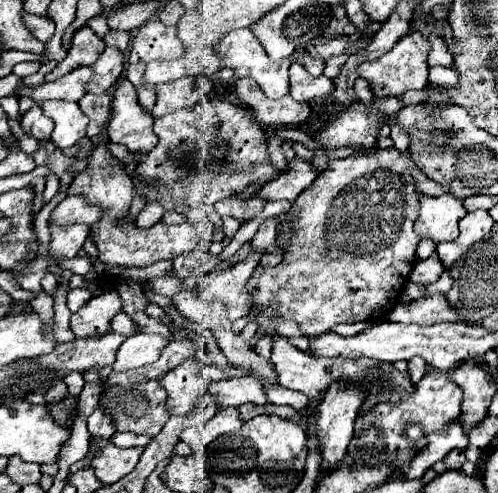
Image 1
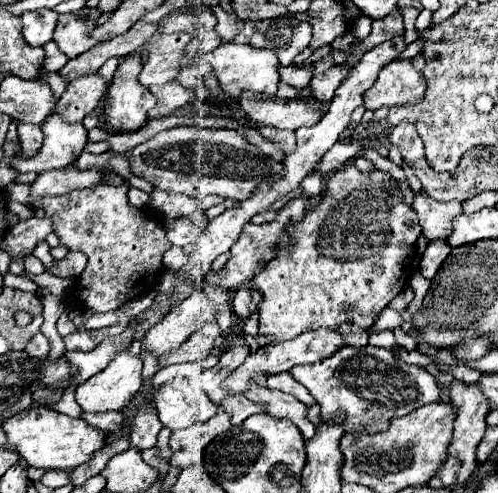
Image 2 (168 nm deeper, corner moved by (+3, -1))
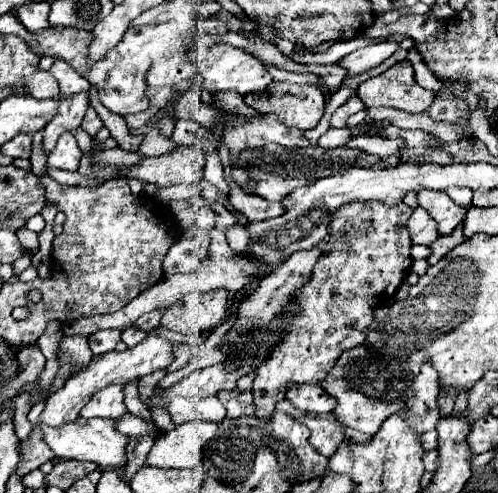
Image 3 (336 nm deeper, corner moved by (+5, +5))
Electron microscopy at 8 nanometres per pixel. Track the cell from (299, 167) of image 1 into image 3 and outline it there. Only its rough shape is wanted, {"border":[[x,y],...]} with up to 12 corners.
{"border":[[351,137],[349,149],[379,157],[399,155],[403,141],[387,137]]}

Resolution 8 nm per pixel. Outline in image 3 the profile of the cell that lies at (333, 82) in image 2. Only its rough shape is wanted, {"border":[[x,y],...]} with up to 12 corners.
{"border":[[373,43],[345,55],[337,65],[347,77],[381,65],[397,43]]}

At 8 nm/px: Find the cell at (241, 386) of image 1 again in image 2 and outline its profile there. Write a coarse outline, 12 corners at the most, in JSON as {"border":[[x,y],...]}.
{"border":[[257,385],[247,399],[265,405],[275,417],[291,419],[305,439],[317,427],[307,419],[307,405],[293,395]]}

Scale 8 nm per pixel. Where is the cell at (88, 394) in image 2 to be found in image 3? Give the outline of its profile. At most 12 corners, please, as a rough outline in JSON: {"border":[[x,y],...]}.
{"border":[[111,383],[83,407],[81,417],[117,419],[125,383]]}

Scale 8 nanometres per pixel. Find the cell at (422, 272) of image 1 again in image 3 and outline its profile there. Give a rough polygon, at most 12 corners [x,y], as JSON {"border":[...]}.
{"border":[[463,227],[441,235],[429,245],[429,265],[465,241]]}

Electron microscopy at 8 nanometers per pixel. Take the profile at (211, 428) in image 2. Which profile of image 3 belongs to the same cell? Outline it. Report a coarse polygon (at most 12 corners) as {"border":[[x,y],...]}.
{"border":[[189,421],[155,439],[147,465],[195,469],[217,423]]}

